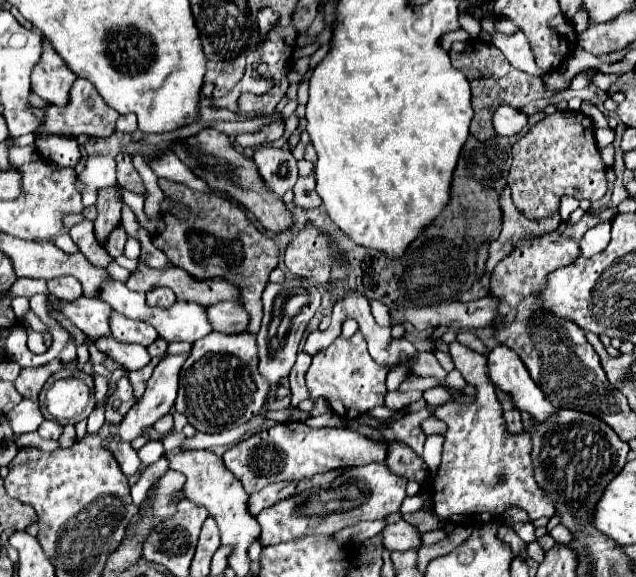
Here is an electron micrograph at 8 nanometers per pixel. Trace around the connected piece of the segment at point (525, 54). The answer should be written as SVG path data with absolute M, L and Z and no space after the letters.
M482 17L480 25L492 37L492 43L506 55L506 59L510 61L512 67L516 67L524 73L530 73L534 77L544 77L546 75L546 71L536 67L530 41L526 41L522 31L516 31L514 35L504 35L504 33L494 29L494 19L488 19L488 17Z

